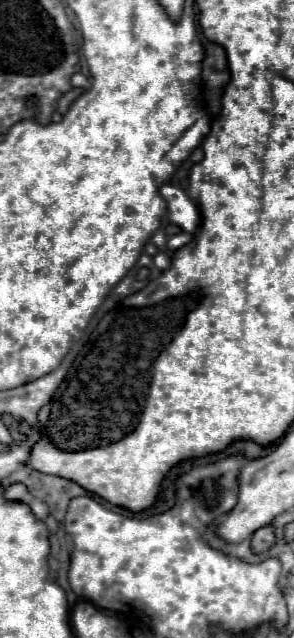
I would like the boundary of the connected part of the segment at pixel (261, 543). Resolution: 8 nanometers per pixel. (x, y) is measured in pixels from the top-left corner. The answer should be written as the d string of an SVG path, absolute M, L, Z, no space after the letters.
M273 524L261 526L261 528L253 534L253 538L251 538L251 550L253 550L255 554L267 552L273 544L275 544L275 528L273 528Z

